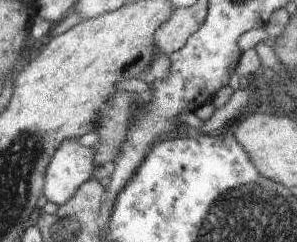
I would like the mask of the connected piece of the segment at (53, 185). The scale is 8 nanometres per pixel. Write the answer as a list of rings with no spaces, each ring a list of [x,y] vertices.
[[[75,138],[63,140],[46,167],[42,193],[47,201],[56,203],[58,206],[71,199],[82,183],[94,179],[93,170],[96,168],[94,165],[94,149],[79,144],[77,140]]]

